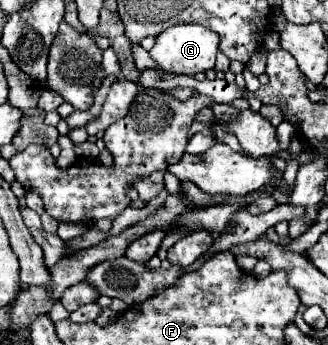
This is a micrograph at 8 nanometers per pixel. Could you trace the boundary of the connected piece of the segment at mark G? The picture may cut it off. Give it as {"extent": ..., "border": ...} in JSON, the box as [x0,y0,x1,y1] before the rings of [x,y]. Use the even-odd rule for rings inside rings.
{"extent":[149,24,219,76],"border":[[[179,24],[179,26],[171,26],[165,32],[161,32],[157,36],[157,44],[151,48],[149,54],[159,64],[159,68],[165,72],[195,76],[215,66],[217,44],[219,44],[219,36],[211,32],[209,28],[199,26],[199,24]]]}

